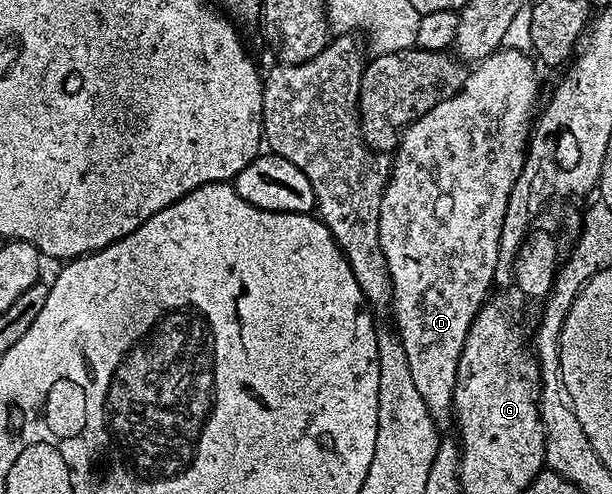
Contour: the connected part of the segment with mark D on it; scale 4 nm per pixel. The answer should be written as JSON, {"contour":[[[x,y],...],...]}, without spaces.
{"contour":[[[500,47],[490,53],[484,61],[478,62],[468,72],[465,83],[457,95],[447,97],[433,111],[425,111],[421,119],[412,121],[403,131],[399,144],[393,153],[391,178],[387,184],[388,194],[395,193],[395,257],[393,253],[393,272],[391,274],[390,312],[395,312],[397,336],[405,347],[405,359],[409,359],[409,372],[413,375],[413,384],[417,387],[421,399],[425,399],[427,408],[431,410],[431,418],[436,425],[446,426],[453,417],[452,405],[455,400],[455,380],[457,379],[457,363],[465,343],[465,335],[469,331],[471,321],[476,312],[483,308],[488,300],[487,292],[491,285],[496,284],[495,268],[499,262],[499,244],[501,243],[501,227],[505,223],[505,207],[509,203],[509,195],[513,191],[513,183],[523,170],[523,158],[527,156],[527,143],[533,128],[533,110],[535,100],[539,97],[539,77],[535,74],[536,62],[526,57],[523,49]]]}

